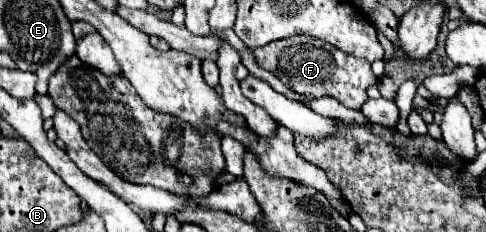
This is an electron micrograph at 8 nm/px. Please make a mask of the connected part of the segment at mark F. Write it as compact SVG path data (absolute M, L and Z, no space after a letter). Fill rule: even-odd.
M292 35L280 41L272 41L260 49L254 49L254 55L264 69L274 73L292 91L306 95L308 99L330 95L352 109L360 109L360 103L368 99L366 89L378 81L366 59L352 57L332 47L330 43L310 35Z

